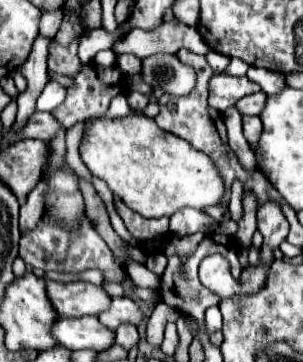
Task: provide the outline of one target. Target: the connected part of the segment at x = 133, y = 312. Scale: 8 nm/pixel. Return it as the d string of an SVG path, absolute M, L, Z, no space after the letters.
M112 296L110 298L110 308L98 314L98 320L102 320L102 324L110 330L116 330L118 324L122 322L132 322L132 324L140 324L142 322L142 312L138 310L136 302L128 296Z

